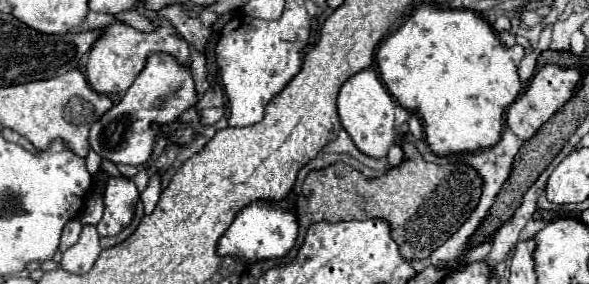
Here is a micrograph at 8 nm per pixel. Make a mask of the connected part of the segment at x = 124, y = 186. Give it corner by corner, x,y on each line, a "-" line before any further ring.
110,177
104,191
104,217
96,225
100,237
116,235
130,225
138,199
138,189
130,179

